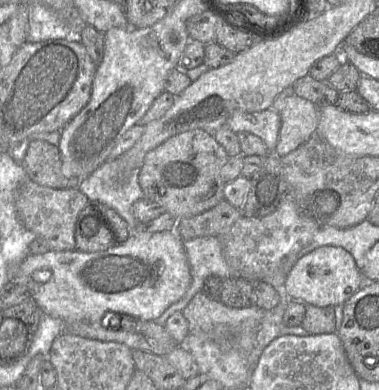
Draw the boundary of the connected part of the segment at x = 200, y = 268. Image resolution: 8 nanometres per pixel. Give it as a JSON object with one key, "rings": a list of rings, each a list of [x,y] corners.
{"rings":[[[206,236],[186,240],[184,248],[191,271],[191,284],[180,300],[170,305],[159,318],[153,320],[161,326],[164,326],[174,313],[182,313],[193,296],[201,292],[208,277],[213,275],[223,279],[230,277],[230,267],[223,256],[222,242],[219,237]]]}

